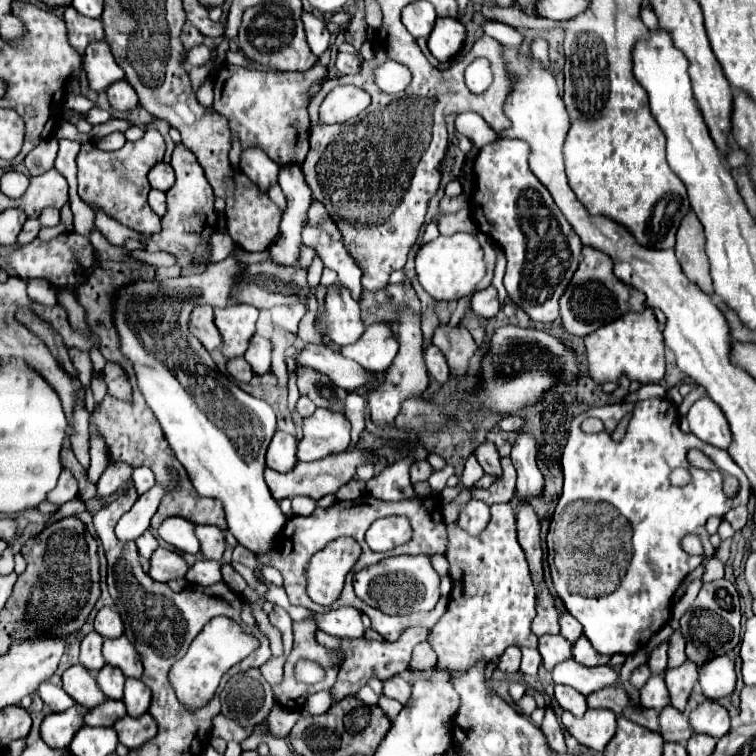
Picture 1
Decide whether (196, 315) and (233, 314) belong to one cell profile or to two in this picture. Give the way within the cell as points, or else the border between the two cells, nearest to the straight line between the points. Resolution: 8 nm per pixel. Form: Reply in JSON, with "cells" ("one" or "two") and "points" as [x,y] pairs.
{"cells":"two","points":[[214,307],[214,321],[222,336],[222,346],[220,347],[220,349]]}

